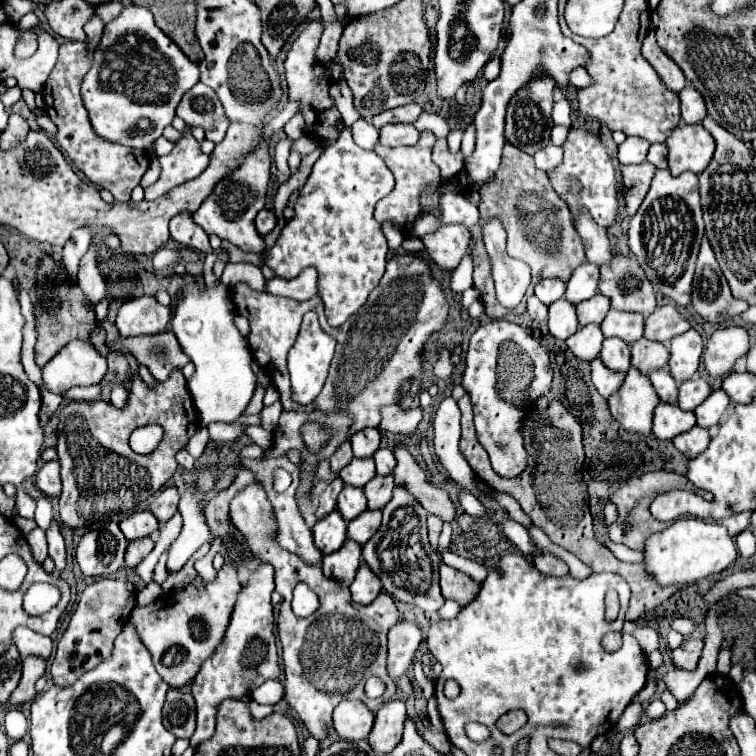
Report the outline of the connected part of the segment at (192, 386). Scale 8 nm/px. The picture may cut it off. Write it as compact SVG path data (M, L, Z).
M188 282L184 286L184 300L178 302L172 318L172 328L180 346L196 366L196 372L188 378L188 390L204 426L210 422L234 422L248 406L256 388L250 346L232 318L234 302L222 282L216 288L206 286L206 290L200 290L196 282Z

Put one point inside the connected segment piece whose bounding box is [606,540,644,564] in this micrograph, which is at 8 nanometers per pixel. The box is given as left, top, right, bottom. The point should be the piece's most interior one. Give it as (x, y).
(622, 553)

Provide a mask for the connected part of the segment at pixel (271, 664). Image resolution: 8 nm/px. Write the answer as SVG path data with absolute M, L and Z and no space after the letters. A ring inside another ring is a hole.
M260 562L256 570L252 570L248 582L242 586L230 624L220 646L214 654L202 664L200 672L192 680L192 696L196 700L198 710L198 726L190 744L196 748L202 740L208 740L214 734L216 724L216 708L224 698L232 696L250 696L254 688L258 688L268 678L280 678L276 640L272 632L274 612L270 594L274 592L274 568L268 562Z

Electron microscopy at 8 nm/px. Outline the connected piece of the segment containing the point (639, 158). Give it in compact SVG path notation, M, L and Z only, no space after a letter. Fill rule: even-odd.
M630 136L618 146L618 160L620 164L642 164L646 160L650 142Z

